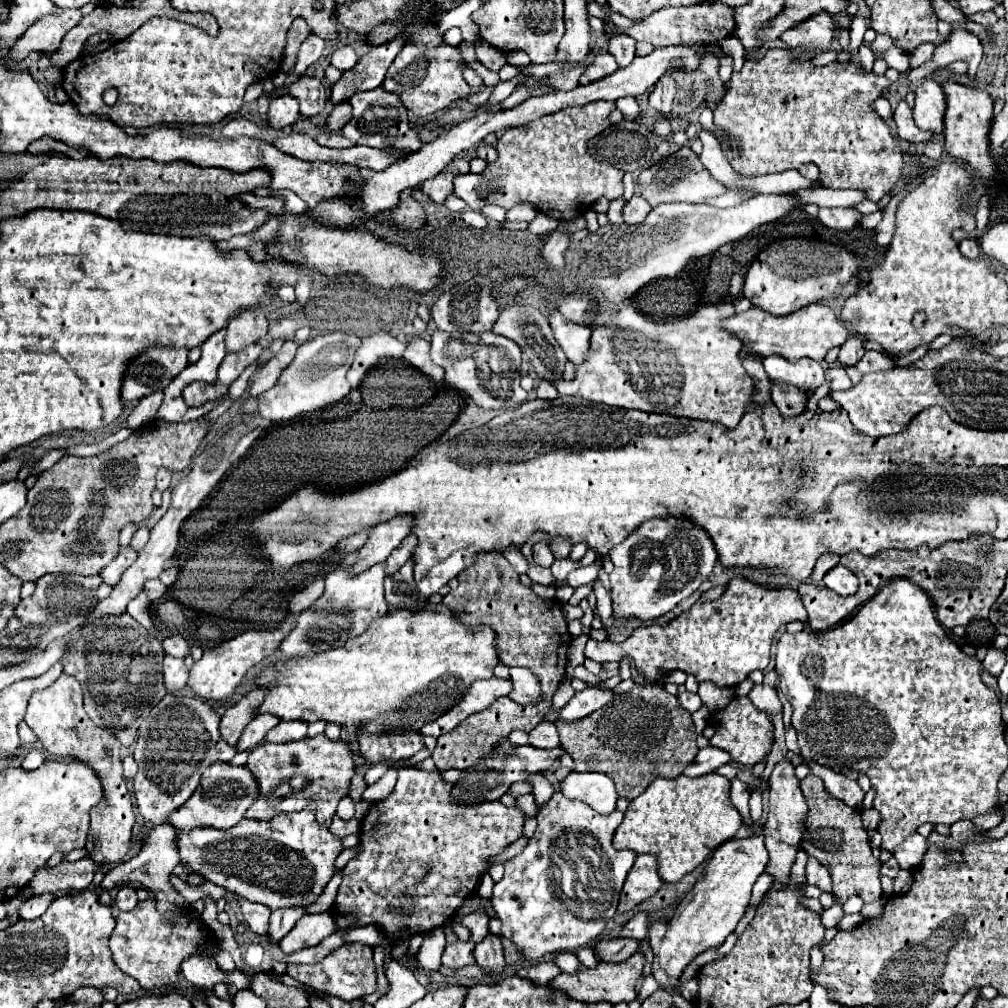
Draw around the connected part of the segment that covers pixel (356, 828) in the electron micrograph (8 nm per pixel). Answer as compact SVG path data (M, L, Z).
M334 815L329 829L334 835L343 838L347 835L358 833L361 829L361 822L355 818L343 821L337 815Z

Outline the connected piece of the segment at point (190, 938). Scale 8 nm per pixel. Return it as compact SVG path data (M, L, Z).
M155 900L139 902L132 911L116 917L116 927L110 937L110 949L116 965L124 973L132 975L146 991L178 983L180 963L184 959L192 955L214 955L214 949L218 949L218 939L198 918L192 911L187 911L178 918L178 923L168 923L159 914Z

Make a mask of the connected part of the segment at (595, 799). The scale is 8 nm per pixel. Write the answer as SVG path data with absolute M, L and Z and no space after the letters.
M568 773L564 781L560 781L560 789L562 793L568 797L568 799L580 799L584 803L588 803L590 807L594 807L598 813L612 813L616 809L616 789L614 789L614 783L608 775L604 773Z

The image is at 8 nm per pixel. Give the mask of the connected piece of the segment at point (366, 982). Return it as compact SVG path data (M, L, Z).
M344 943L338 951L334 951L328 959L316 965L300 965L300 963L288 963L286 973L300 983L320 989L322 993L340 997L344 1001L352 1001L356 997L364 997L376 991L376 969L372 961L372 947L364 943Z

